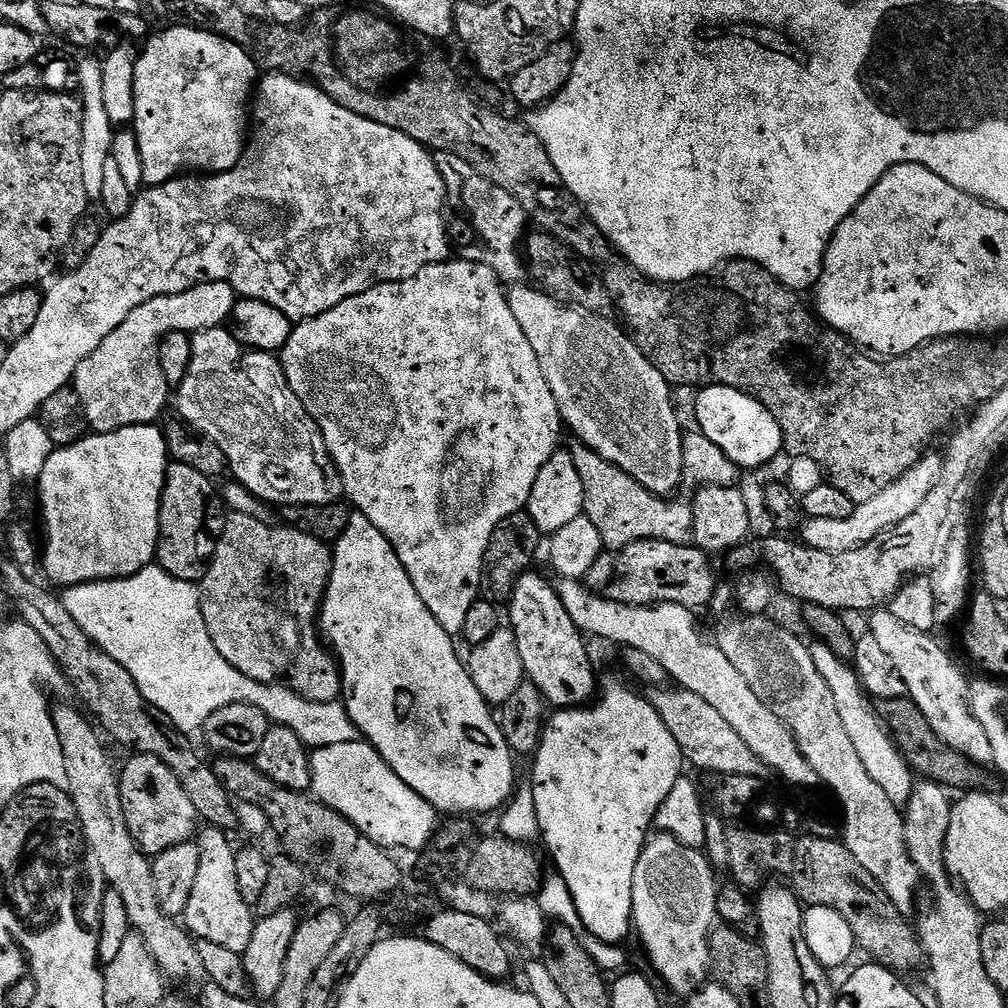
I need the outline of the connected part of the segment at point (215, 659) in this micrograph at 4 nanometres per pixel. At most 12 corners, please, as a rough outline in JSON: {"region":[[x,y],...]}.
{"region":[[149,566],[63,589],[88,637],[177,733],[261,708],[312,750],[357,739],[343,703],[248,680],[199,587]]}

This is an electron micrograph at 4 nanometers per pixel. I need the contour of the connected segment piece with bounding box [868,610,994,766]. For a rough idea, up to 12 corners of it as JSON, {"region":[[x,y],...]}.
{"region":[[890,610],[869,633],[946,746],[977,766],[994,753],[970,680],[935,635]]}

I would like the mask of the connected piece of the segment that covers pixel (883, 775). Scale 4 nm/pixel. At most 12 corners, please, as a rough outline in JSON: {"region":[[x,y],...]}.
{"region":[[830,646],[809,647],[866,774],[907,804],[914,773],[856,676]]}

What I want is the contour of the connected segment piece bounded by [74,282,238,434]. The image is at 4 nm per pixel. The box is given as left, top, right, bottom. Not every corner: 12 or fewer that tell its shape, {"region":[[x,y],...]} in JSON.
{"region":[[206,282],[130,310],[76,367],[93,433],[159,421],[160,341],[219,328],[238,293]]}

